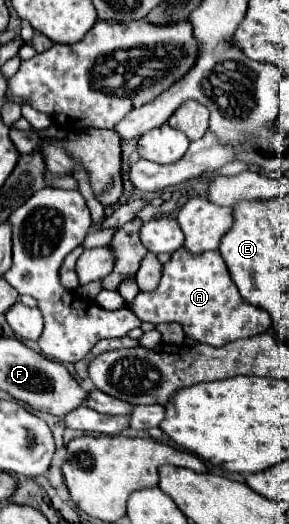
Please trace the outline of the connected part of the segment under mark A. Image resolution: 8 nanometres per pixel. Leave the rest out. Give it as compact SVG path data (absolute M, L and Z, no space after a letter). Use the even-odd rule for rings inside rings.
M182 249L174 251L172 259L162 269L160 285L150 293L140 291L128 309L140 321L152 325L176 321L182 325L186 337L214 347L264 333L272 327L270 315L264 309L252 307L242 299L220 251L210 251L202 257L190 257L190 253L182 253Z

